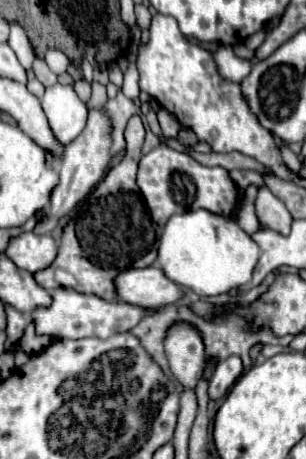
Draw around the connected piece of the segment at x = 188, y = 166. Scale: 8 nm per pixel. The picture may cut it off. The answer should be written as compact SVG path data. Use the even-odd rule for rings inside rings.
M164 143L140 159L138 187L146 199L152 219L158 225L164 225L174 213L196 209L206 209L216 215L232 217L234 209L238 207L238 189L226 169L200 165L188 153L180 153Z

